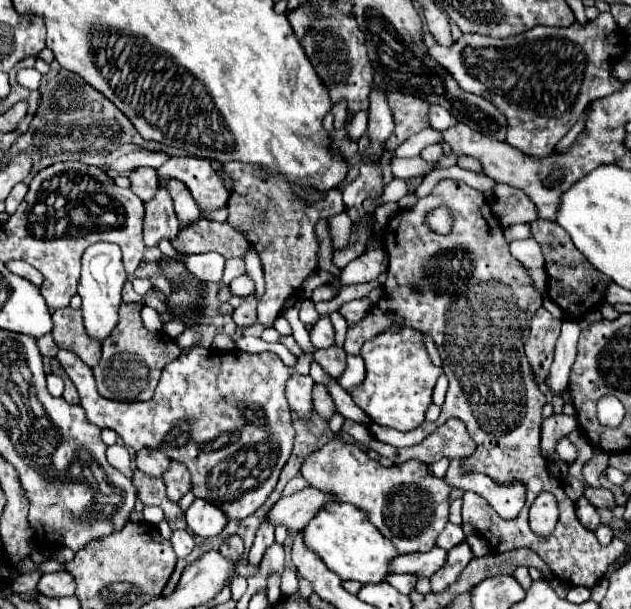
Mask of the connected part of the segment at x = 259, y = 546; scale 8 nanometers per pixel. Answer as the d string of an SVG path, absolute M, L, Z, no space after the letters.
M261 525L259 531L257 531L257 537L255 537L255 543L253 543L251 551L249 551L249 565L259 567L259 563L261 563L261 559L263 559L265 551L267 551L273 543L275 543L275 539L273 539L273 529L271 529L269 525Z

